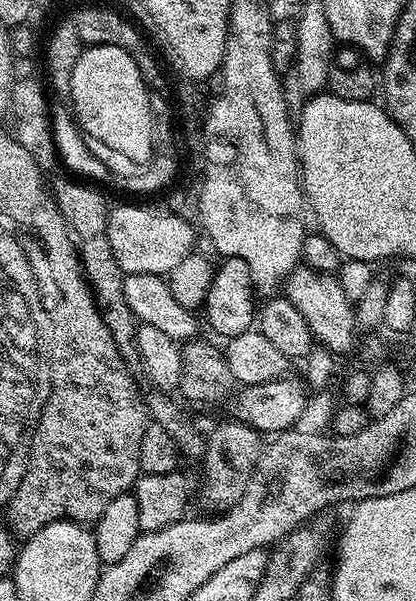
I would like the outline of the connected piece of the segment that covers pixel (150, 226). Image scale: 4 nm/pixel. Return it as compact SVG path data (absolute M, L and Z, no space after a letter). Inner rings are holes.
M122 203L119 207L110 207L108 241L126 275L148 273L165 276L195 250L194 227L190 222L189 218L178 213L173 215L170 211L153 211L150 207Z

